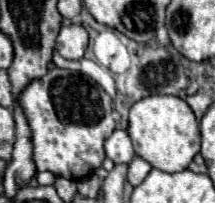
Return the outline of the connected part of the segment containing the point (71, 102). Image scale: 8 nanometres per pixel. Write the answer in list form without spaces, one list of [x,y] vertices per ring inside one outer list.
[[[52,68],[42,78],[32,80],[16,96],[16,102],[32,132],[32,160],[38,172],[48,170],[54,176],[80,180],[102,166],[106,158],[104,140],[114,132],[116,122],[112,118],[112,98],[98,82],[80,72]]]

